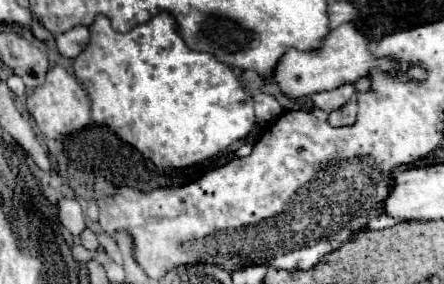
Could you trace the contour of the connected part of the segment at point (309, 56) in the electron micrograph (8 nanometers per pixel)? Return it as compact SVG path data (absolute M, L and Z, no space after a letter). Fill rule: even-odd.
M343 23L341 27L333 29L325 41L323 41L323 49L313 51L313 53L305 53L305 51L297 51L297 49L289 49L283 59L279 61L273 81L279 85L281 93L289 95L289 97L303 97L303 95L313 95L319 91L331 91L335 87L341 87L343 83L355 83L361 77L369 77L371 71L383 71L389 75L399 77L401 81L415 81L415 83L423 83L423 79L427 79L427 71L419 65L419 63L411 63L405 71L399 67L397 59L391 57L377 57L373 55L371 47L369 47L369 39L363 31L357 29L355 23Z

